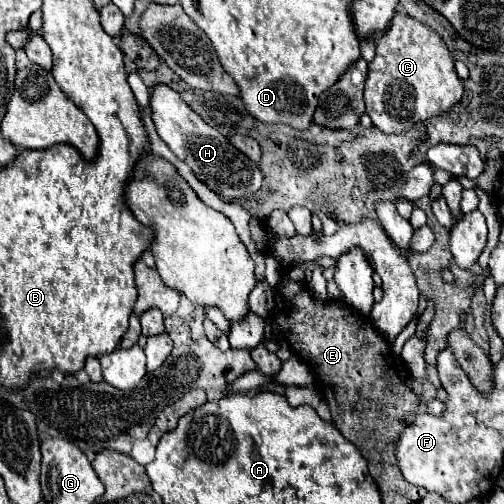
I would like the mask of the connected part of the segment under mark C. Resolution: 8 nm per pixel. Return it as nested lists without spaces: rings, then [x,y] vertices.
[[[396,14],[392,18],[392,26],[388,28],[386,36],[378,40],[376,56],[368,66],[364,100],[366,100],[366,114],[372,118],[374,126],[386,134],[406,132],[418,122],[450,112],[462,100],[462,92],[464,92],[464,84],[454,72],[454,58],[446,48],[446,44],[442,42],[442,38],[428,26],[416,22],[414,18],[406,14]]]

